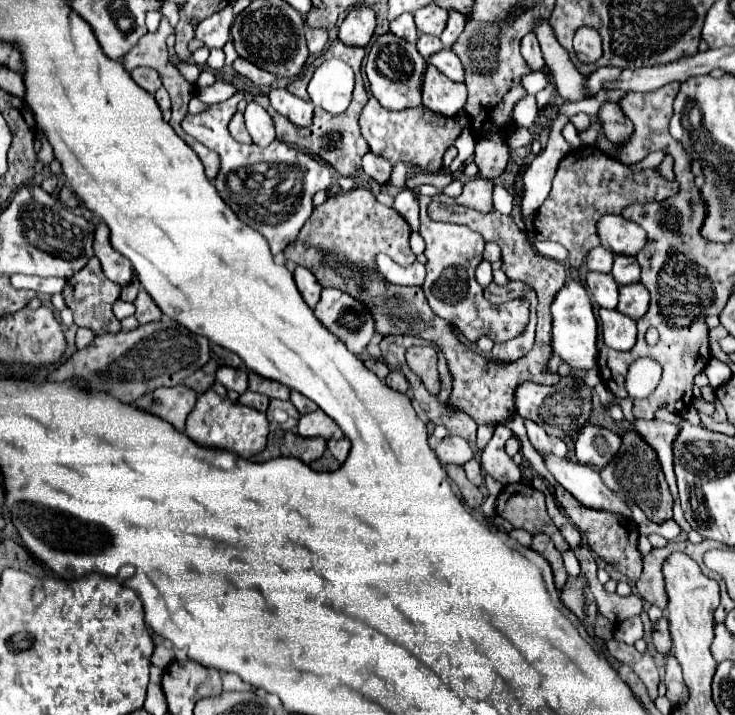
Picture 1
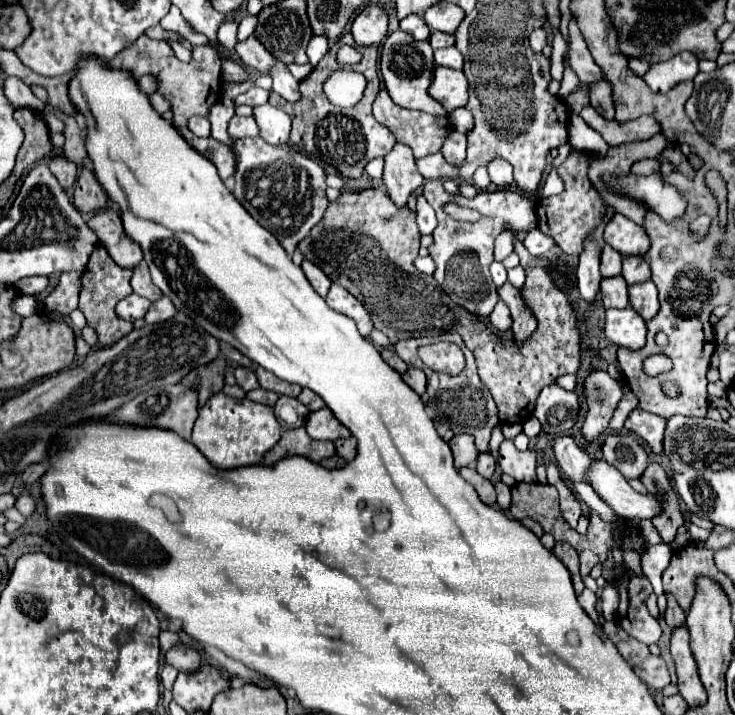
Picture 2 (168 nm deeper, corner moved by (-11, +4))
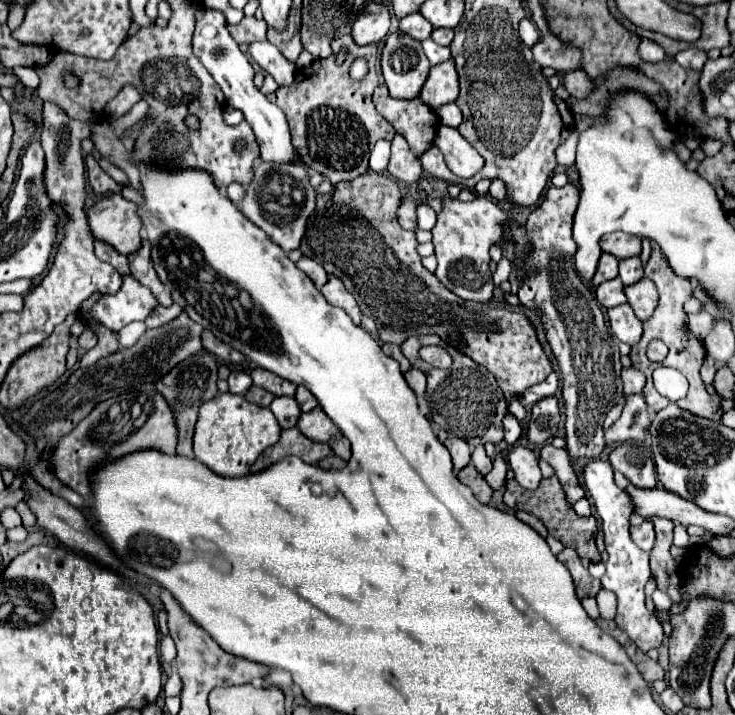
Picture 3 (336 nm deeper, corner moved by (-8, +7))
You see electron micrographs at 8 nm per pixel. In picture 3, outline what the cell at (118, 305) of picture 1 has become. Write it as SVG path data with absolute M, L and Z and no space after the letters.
M127 274L123 276L123 284L117 294L101 294L101 298L91 306L89 314L79 312L79 318L83 322L93 320L113 332L119 332L129 322L143 322L155 306L159 306L159 302L149 288Z

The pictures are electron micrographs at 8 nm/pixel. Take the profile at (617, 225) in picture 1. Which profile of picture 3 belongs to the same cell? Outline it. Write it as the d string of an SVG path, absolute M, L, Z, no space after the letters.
M623 232L605 234L601 238L601 250L607 252L607 254L613 254L619 260L639 256L641 254L641 238L629 236L629 234L623 234Z

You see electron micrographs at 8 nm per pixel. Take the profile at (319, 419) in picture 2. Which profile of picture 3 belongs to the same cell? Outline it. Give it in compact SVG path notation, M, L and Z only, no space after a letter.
M321 406L313 408L307 414L301 414L297 428L301 430L301 434L315 442L329 442L331 438L341 438L341 430L331 422Z

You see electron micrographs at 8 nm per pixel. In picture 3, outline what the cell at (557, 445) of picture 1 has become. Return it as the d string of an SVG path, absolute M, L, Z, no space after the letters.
M591 460L585 466L585 484L591 494L591 500L601 516L603 522L603 532L605 532L605 550L609 552L609 562L607 562L607 572L601 578L601 584L605 590L611 590L619 598L619 608L615 622L621 630L627 632L627 636L643 650L659 648L663 642L663 626L655 618L653 612L647 610L645 606L645 594L643 588L651 576L649 572L649 554L637 548L629 536L629 516L633 514L633 504L627 496L625 490L621 490L613 482L613 468L609 462L603 460Z

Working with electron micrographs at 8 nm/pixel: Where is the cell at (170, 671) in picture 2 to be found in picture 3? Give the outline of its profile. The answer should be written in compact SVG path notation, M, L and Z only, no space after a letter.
M169 634L161 636L159 652L161 652L161 656L163 656L163 660L165 660L165 662L173 664L173 660L175 660L175 644L173 644L173 640L171 640L171 636L169 636Z

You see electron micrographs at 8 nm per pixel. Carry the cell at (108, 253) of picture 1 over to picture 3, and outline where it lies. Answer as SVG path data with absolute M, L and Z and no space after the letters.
M109 194L97 200L89 210L89 226L95 238L109 242L121 254L133 254L141 246L139 206L121 194Z

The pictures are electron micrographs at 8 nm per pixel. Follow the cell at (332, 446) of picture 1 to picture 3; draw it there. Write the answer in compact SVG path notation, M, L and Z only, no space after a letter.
M347 438L331 440L329 446L331 446L331 450L333 450L339 458L343 458L343 460L349 460L349 458L351 458L351 446L349 446L349 440L347 440Z

